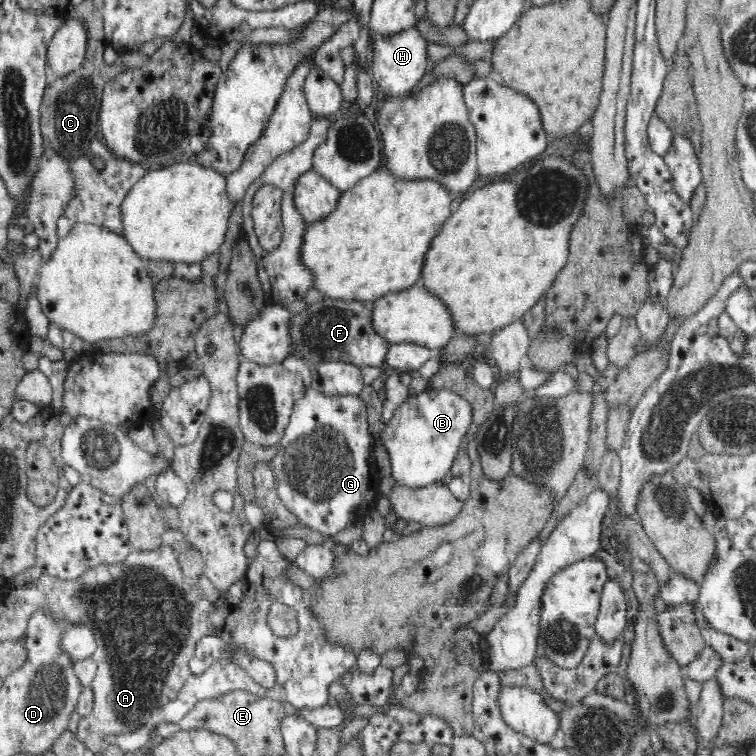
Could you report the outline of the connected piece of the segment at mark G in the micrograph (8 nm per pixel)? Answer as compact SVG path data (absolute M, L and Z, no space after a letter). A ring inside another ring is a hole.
M310 386L300 402L296 402L272 464L277 496L302 526L333 537L375 510L381 495L378 487L381 477L374 456L374 438L368 430L366 418L366 403L359 395L325 396Z

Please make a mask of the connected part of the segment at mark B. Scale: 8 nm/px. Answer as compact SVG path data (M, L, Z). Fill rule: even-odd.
M450 389L428 390L407 398L394 410L383 430L383 444L391 462L391 476L396 484L413 489L442 483L460 450L462 439L472 424L472 406Z

